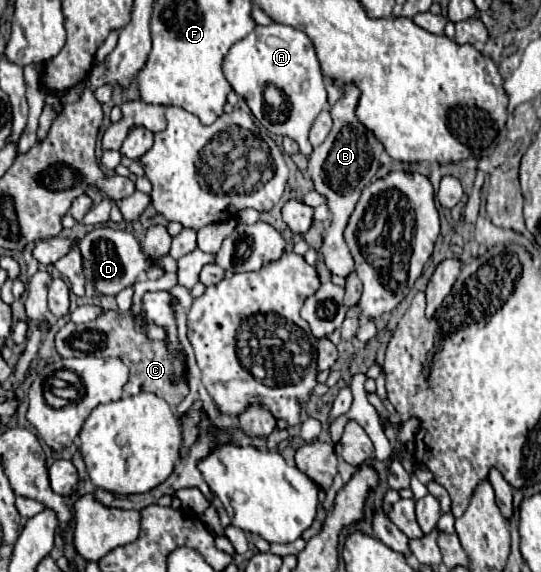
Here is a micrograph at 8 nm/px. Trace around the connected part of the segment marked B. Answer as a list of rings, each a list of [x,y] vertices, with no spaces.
[[[346,83],[344,93],[338,99],[338,103],[334,103],[334,107],[330,107],[330,115],[334,119],[330,135],[326,137],[326,141],[322,145],[314,147],[312,155],[308,157],[308,173],[314,181],[314,189],[322,197],[326,197],[328,209],[332,213],[332,219],[330,219],[330,225],[326,229],[324,243],[322,243],[322,257],[324,257],[330,273],[336,273],[342,277],[346,277],[348,273],[354,271],[354,261],[352,261],[352,255],[344,241],[344,229],[360,199],[362,189],[376,177],[376,173],[380,169],[378,159],[380,159],[380,153],[384,151],[382,143],[374,137],[374,133],[368,131],[366,127],[362,127],[362,123],[356,117],[358,99],[360,99],[358,87]]]

